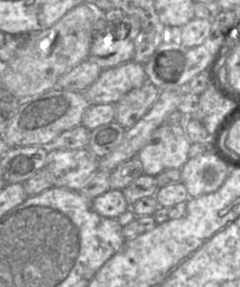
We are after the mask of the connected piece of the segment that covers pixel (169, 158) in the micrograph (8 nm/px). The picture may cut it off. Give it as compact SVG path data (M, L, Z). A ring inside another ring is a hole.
M163 123L138 152L146 175L156 177L167 169L181 169L189 159L191 142L183 127Z

